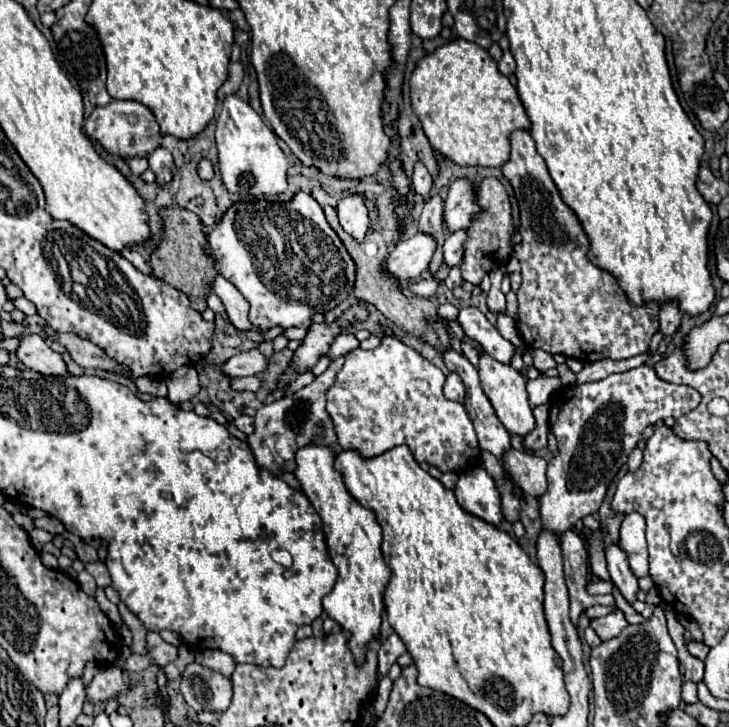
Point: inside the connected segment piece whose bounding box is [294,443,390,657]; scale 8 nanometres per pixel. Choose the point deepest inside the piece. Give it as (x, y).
(353, 536)

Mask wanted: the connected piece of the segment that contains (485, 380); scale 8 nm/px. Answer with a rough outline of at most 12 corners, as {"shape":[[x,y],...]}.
{"shape":[[480,355],[480,381],[500,423],[526,437],[536,419],[526,379]]}

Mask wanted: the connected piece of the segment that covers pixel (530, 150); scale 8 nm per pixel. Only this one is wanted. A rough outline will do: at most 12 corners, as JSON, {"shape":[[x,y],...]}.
{"shape":[[514,131],[518,329],[582,363],[648,351],[656,303],[634,307]]}

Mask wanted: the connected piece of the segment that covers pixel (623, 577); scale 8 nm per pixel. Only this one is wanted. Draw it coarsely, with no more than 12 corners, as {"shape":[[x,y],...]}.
{"shape":[[618,545],[606,549],[608,573],[632,605],[638,581]]}

